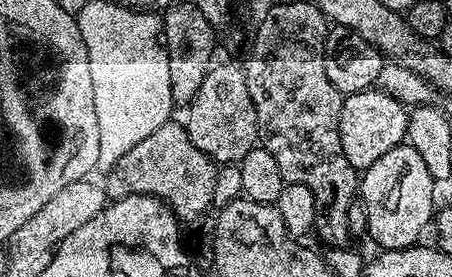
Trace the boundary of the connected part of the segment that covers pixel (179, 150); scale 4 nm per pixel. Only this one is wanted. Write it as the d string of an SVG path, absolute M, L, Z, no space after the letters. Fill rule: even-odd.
M175 123L157 126L149 138L137 142L129 154L121 154L115 165L106 169L105 191L112 201L126 196L156 196L169 205L180 222L195 220L206 208L212 207L217 165L193 146L193 138L189 138L186 127Z

